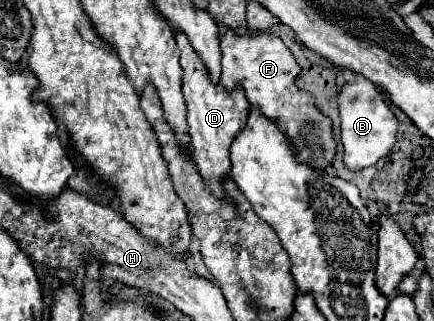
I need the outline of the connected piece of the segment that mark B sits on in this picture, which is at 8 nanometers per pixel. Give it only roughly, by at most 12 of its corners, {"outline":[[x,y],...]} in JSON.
{"outline":[[363,76],[339,92],[343,164],[361,170],[395,144],[397,118]]}

